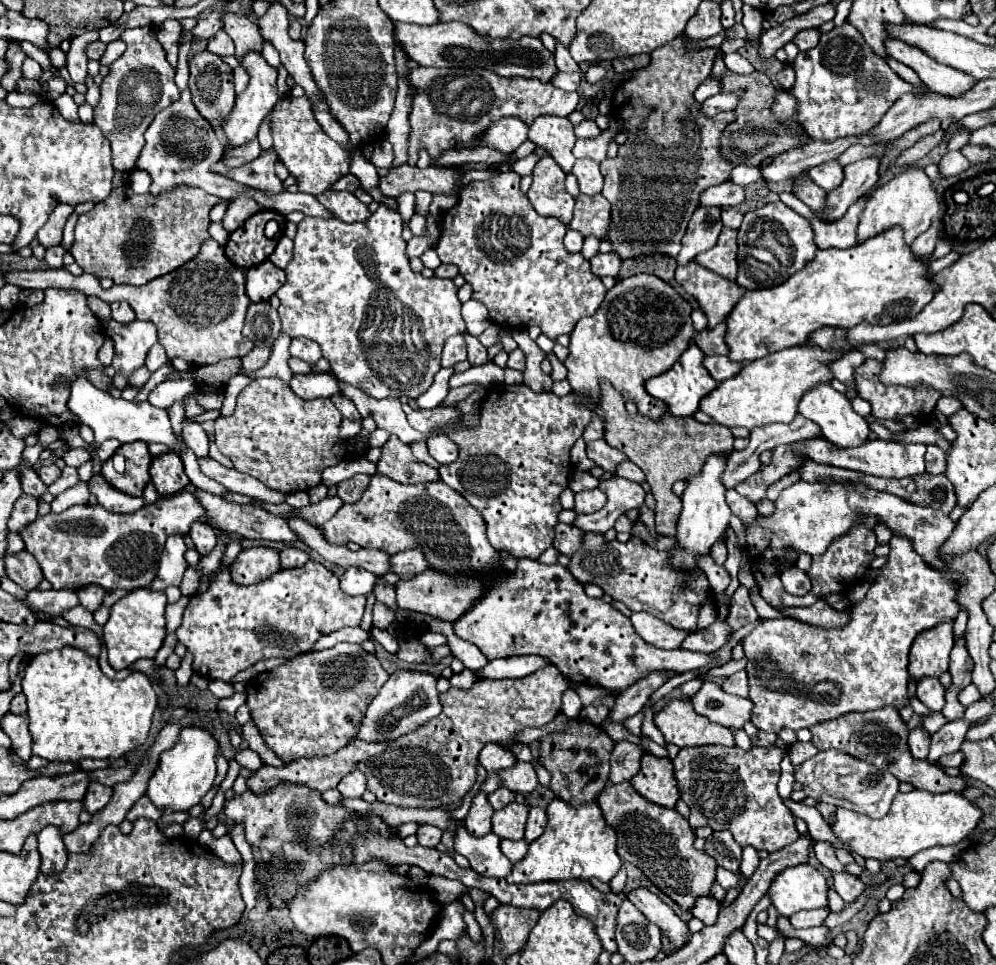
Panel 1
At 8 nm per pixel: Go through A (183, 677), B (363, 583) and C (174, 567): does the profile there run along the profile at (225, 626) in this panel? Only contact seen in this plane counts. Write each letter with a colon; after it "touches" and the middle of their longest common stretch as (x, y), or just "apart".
A: touches (192, 660)
B: touches (346, 592)
C: apart

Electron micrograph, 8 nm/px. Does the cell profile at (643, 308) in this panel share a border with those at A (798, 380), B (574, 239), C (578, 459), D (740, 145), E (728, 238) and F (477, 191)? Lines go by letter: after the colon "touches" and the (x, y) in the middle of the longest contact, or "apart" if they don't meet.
A: apart
B: apart
C: apart
D: apart
E: apart
F: touches (589, 316)

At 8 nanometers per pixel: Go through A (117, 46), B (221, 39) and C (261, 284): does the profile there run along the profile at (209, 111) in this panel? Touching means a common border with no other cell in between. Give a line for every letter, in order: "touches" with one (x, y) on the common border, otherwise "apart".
A: apart
B: touches (213, 53)
C: apart

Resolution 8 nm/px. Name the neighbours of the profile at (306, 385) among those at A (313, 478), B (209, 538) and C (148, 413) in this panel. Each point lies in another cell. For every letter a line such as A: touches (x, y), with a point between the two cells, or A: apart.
A: touches (305, 399)
B: apart
C: apart

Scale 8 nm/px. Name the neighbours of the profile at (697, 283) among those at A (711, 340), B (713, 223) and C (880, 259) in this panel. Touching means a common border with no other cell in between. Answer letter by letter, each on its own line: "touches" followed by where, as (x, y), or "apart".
A: touches (715, 326)
B: touches (686, 264)
C: touches (734, 306)

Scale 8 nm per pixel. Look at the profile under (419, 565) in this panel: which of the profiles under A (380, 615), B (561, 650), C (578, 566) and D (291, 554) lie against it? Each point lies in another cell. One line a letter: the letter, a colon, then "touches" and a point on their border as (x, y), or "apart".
A: apart
B: touches (414, 549)
C: apart
D: apart

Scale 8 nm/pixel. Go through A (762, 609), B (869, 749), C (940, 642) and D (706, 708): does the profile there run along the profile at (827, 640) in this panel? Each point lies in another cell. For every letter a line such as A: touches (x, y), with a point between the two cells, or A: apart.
A: touches (773, 618)
B: touches (855, 711)
C: touches (917, 635)
D: touches (753, 708)

